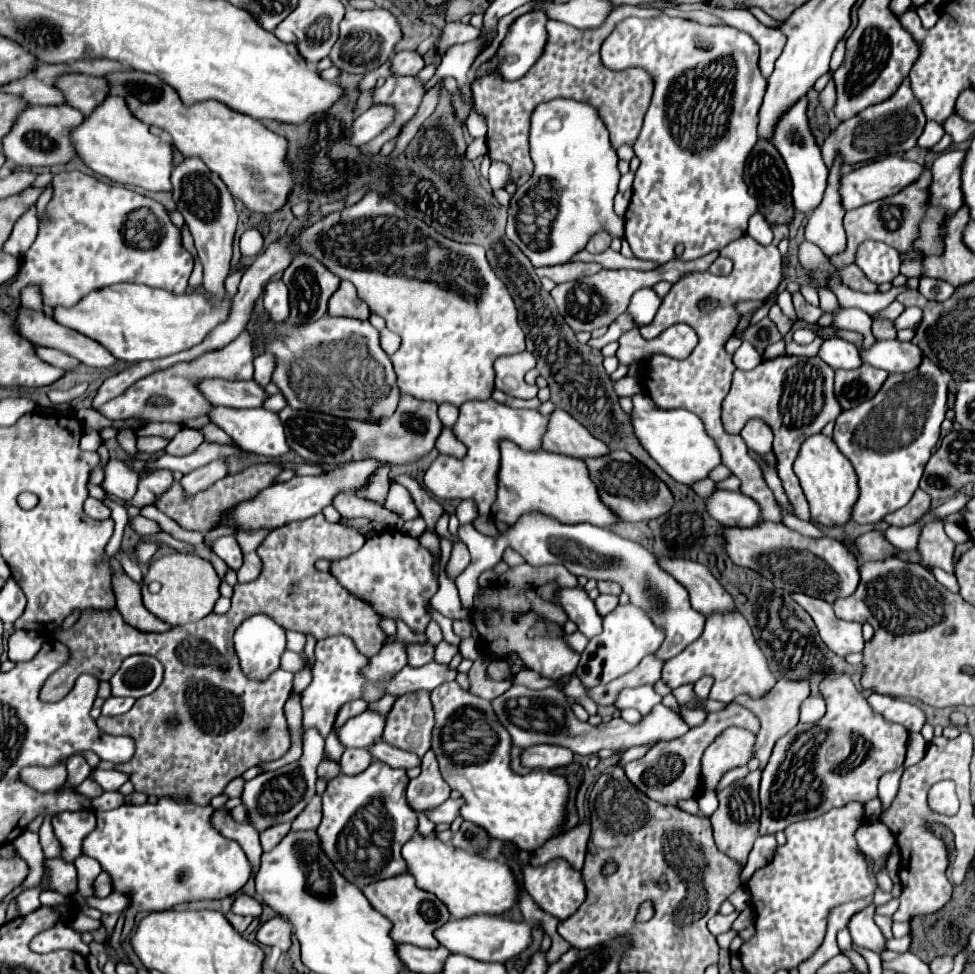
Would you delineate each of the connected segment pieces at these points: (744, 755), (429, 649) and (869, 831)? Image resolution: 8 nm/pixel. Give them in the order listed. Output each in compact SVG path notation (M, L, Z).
M739 726L727 728L703 754L701 758L701 778L707 790L715 790L721 776L737 768L741 764L747 764L751 758L755 736Z
M413 644L409 650L409 666L423 666L435 658L435 646L431 644Z
M867 818L869 824L863 824L857 830L857 842L859 848L873 860L875 868L873 872L881 872L885 866L885 860L891 852L891 848L895 846L895 838L893 834L885 828L883 822L879 822L877 818Z

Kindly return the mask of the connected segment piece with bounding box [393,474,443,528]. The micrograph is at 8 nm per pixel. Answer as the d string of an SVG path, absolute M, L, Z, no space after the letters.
M401 474L401 476L395 476L393 478L393 482L397 482L397 484L401 484L401 486L405 486L407 490L409 490L409 494L411 494L411 498L415 500L415 506L417 506L417 510L421 512L421 516L423 516L423 520L427 522L427 528L433 528L435 526L435 522L437 522L437 518L443 514L443 508L441 508L441 504L415 480L415 478L411 478L411 476L407 476L407 474Z

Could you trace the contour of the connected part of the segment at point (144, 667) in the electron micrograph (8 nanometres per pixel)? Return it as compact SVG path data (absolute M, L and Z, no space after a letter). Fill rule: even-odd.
M145 654L129 656L123 660L117 674L111 678L113 696L131 696L141 698L157 690L163 678L163 666Z

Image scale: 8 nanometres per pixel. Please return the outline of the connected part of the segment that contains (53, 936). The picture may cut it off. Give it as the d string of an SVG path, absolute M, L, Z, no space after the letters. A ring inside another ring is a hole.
M55 924L53 928L37 934L29 948L37 954L45 954L45 952L55 952L55 950L71 950L71 952L77 952L81 956L87 956L89 954L89 948L87 944L81 942L81 934L75 932L73 928L69 928L67 924Z

